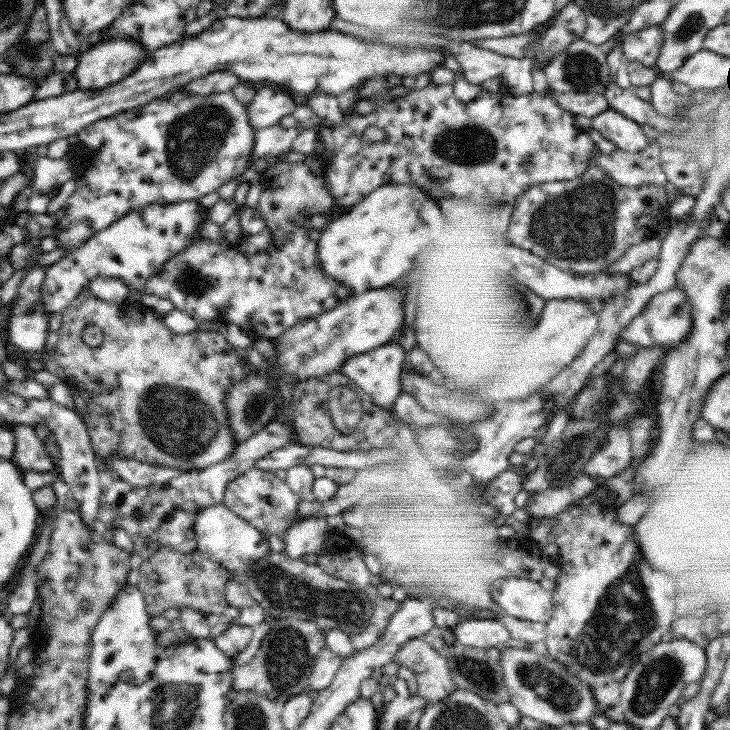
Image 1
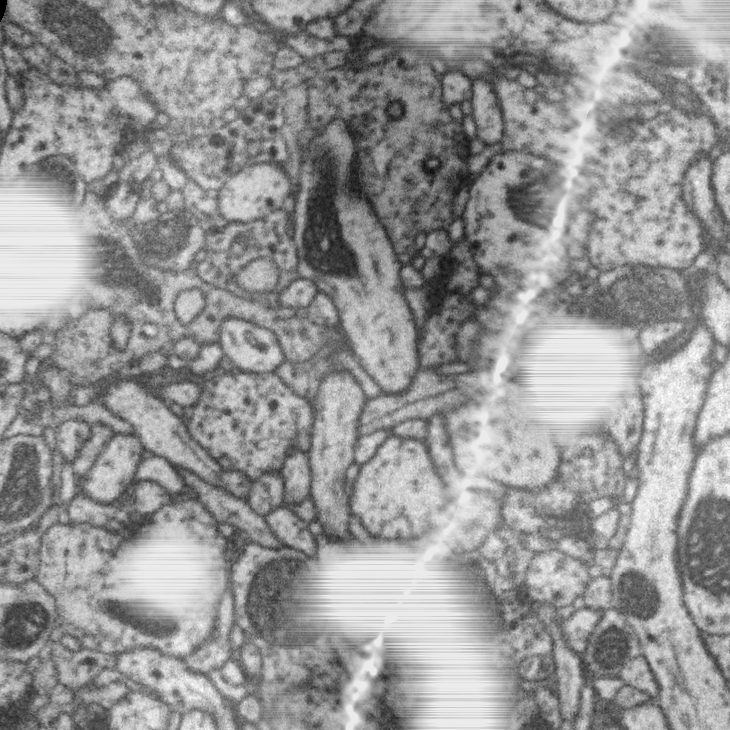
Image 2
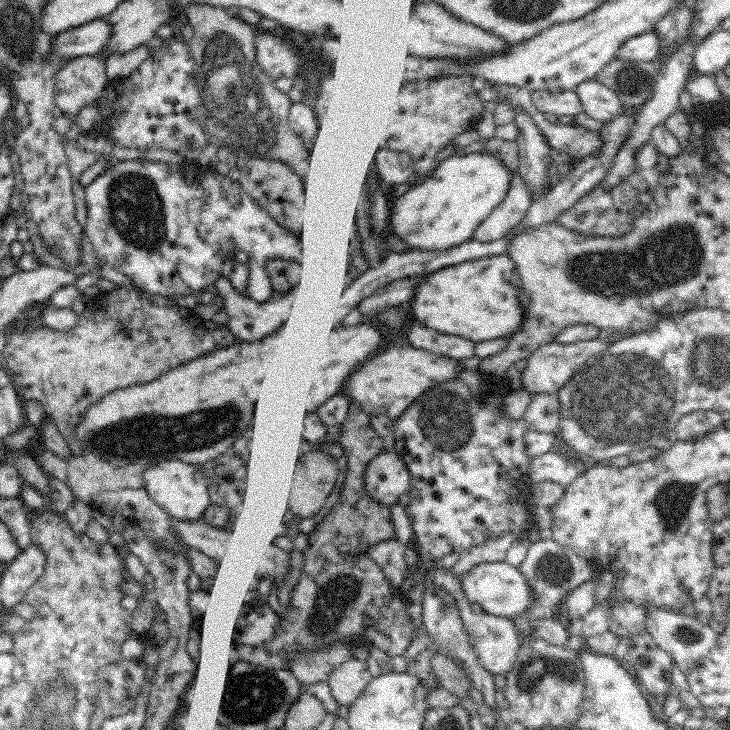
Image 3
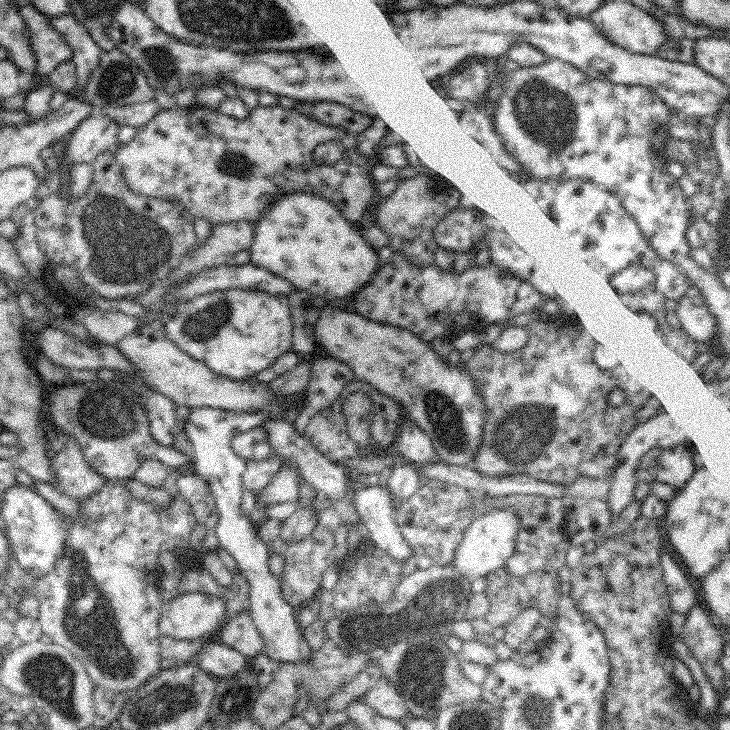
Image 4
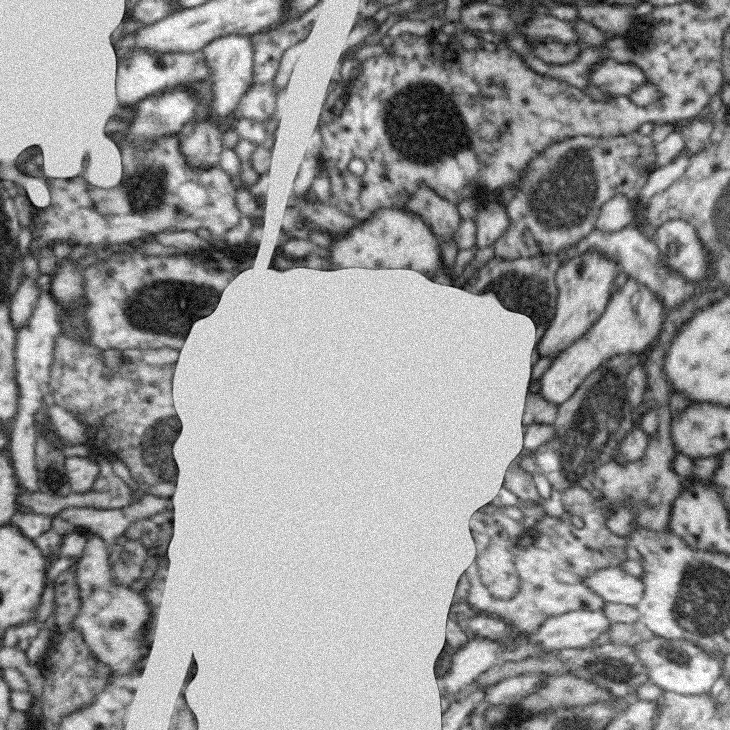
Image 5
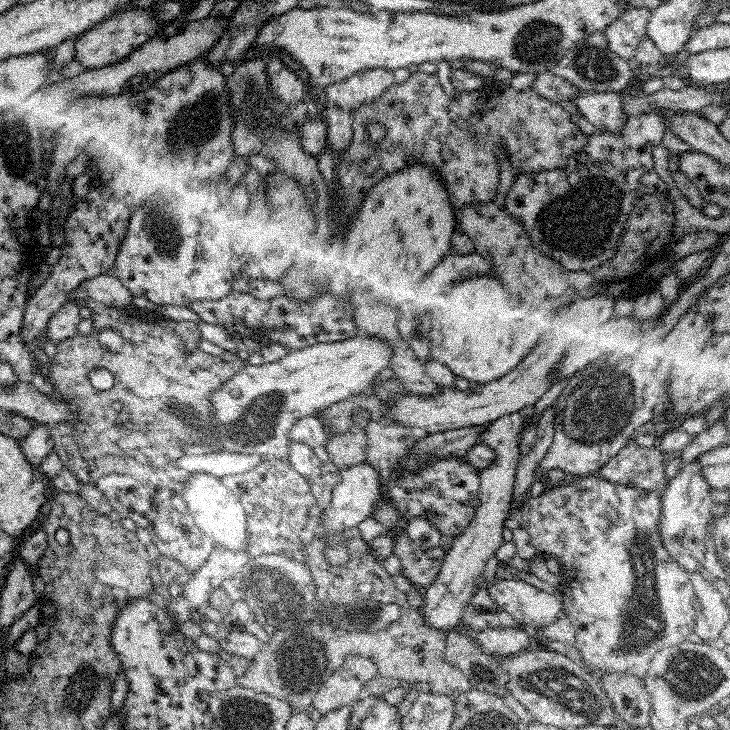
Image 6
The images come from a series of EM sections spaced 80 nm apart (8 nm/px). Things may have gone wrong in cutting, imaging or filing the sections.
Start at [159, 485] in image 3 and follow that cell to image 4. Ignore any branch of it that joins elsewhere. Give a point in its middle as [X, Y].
[486, 543]

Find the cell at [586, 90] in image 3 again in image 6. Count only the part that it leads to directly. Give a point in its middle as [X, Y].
[606, 111]

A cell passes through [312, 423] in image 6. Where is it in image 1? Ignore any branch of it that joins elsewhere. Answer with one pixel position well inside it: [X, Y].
[161, 516]

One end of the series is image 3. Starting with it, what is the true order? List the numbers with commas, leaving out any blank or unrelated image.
3, 2, 6, 4, 1, 5

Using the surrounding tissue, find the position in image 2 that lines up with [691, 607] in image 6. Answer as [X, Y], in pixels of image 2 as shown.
[78, 643]

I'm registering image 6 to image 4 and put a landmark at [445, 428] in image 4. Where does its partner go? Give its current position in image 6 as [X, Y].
[264, 420]

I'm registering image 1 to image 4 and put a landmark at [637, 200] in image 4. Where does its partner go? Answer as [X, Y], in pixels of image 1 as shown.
[99, 214]

